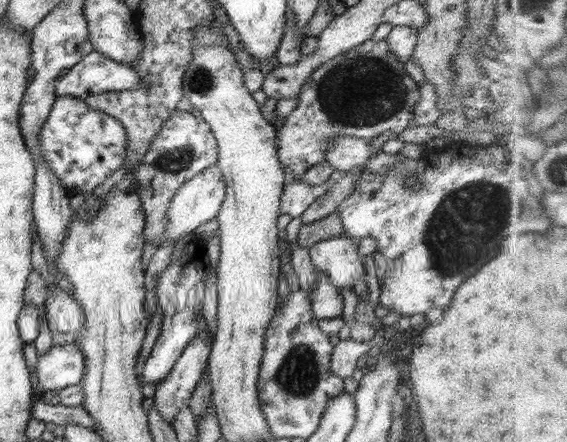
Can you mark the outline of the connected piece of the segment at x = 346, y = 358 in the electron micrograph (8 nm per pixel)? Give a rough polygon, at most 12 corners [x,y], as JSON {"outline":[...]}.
{"outline":[[340,340],[332,351],[330,371],[342,380],[361,367],[360,356],[379,345]]}

